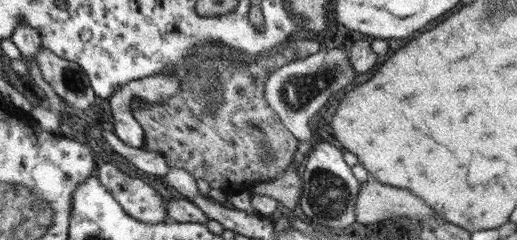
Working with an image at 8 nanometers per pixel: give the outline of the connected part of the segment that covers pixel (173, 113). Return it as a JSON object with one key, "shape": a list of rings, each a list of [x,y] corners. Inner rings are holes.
{"shape":[[[303,36],[282,43],[279,47],[258,57],[245,57],[243,62],[235,59],[227,47],[211,47],[207,55],[200,55],[202,49],[190,58],[190,67],[182,72],[179,80],[179,93],[165,105],[147,103],[134,107],[134,118],[144,131],[144,145],[147,151],[161,152],[169,168],[187,170],[196,180],[209,182],[212,189],[221,189],[223,193],[235,194],[250,189],[259,180],[266,178],[277,180],[285,173],[299,147],[299,140],[284,126],[278,113],[268,104],[264,84],[267,75],[293,61],[305,59],[319,51],[319,43]],[[267,147],[274,153],[274,159],[260,161],[260,148]]]}

